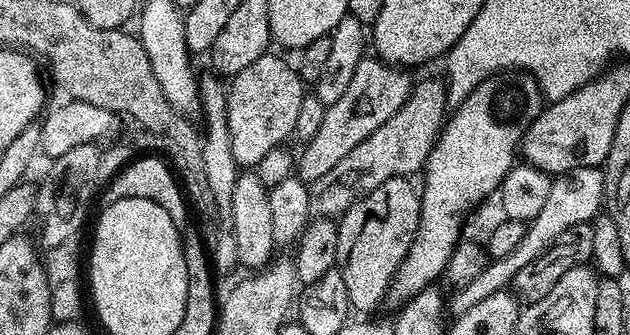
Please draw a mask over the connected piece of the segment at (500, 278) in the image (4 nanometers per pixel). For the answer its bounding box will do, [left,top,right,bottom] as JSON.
[451,166,605,315]

